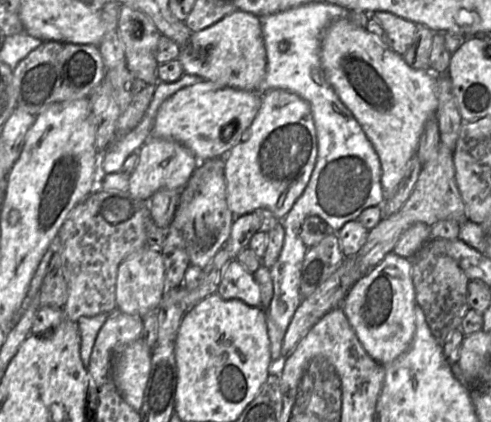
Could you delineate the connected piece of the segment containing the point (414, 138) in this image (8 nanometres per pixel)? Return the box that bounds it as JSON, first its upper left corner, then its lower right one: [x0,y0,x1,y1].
[320,19,437,200]

